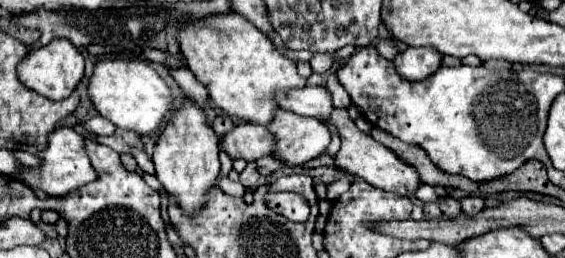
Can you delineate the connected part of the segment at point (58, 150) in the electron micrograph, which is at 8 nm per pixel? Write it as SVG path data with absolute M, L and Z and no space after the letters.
M59 128L49 136L47 150L39 154L41 156L41 166L39 170L27 168L19 178L29 186L29 188L41 188L49 196L65 196L71 190L77 190L89 182L97 180L97 172L93 170L89 162L89 154L85 150L83 138L73 130L73 128Z

